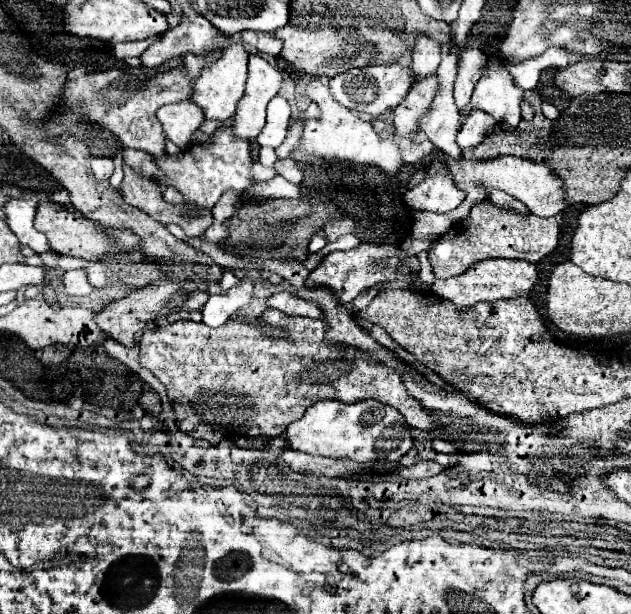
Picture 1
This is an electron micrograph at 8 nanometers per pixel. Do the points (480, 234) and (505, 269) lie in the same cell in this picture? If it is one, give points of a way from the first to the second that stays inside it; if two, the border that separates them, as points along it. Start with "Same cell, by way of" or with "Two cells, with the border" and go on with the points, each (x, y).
Two cells, with the border (437, 279), (461, 276), (474, 264), (492, 258), (526, 260), (530, 264), (537, 265)

